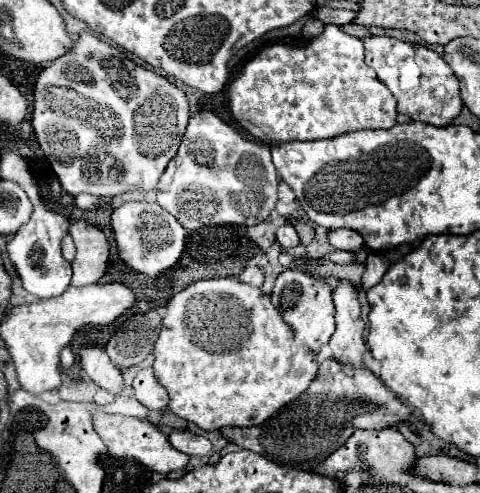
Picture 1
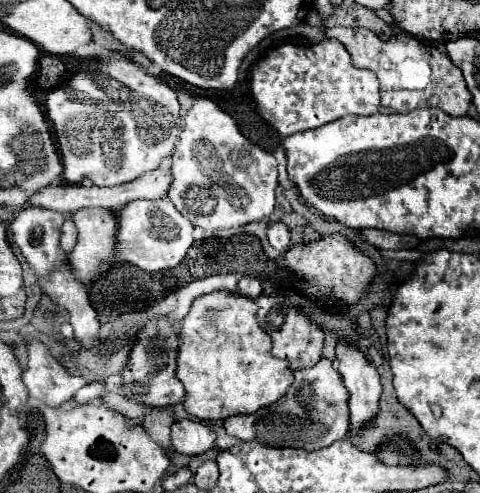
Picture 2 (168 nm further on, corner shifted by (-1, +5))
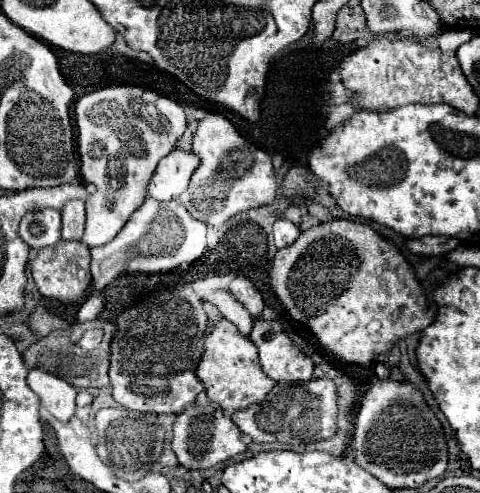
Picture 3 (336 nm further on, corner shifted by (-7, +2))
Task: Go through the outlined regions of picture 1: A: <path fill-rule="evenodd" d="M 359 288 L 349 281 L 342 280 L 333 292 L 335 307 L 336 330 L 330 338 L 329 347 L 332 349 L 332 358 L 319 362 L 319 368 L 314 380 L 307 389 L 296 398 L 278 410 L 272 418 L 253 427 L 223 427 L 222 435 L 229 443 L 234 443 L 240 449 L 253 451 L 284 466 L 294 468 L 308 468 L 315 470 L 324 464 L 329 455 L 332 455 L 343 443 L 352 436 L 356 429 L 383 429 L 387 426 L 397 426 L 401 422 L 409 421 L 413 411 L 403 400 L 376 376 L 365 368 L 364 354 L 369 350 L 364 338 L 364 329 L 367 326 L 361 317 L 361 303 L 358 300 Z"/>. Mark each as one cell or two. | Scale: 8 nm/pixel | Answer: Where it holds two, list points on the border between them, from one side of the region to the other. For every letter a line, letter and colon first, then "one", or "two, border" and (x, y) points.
A: two, border (332, 358), (347, 366), (364, 367)

